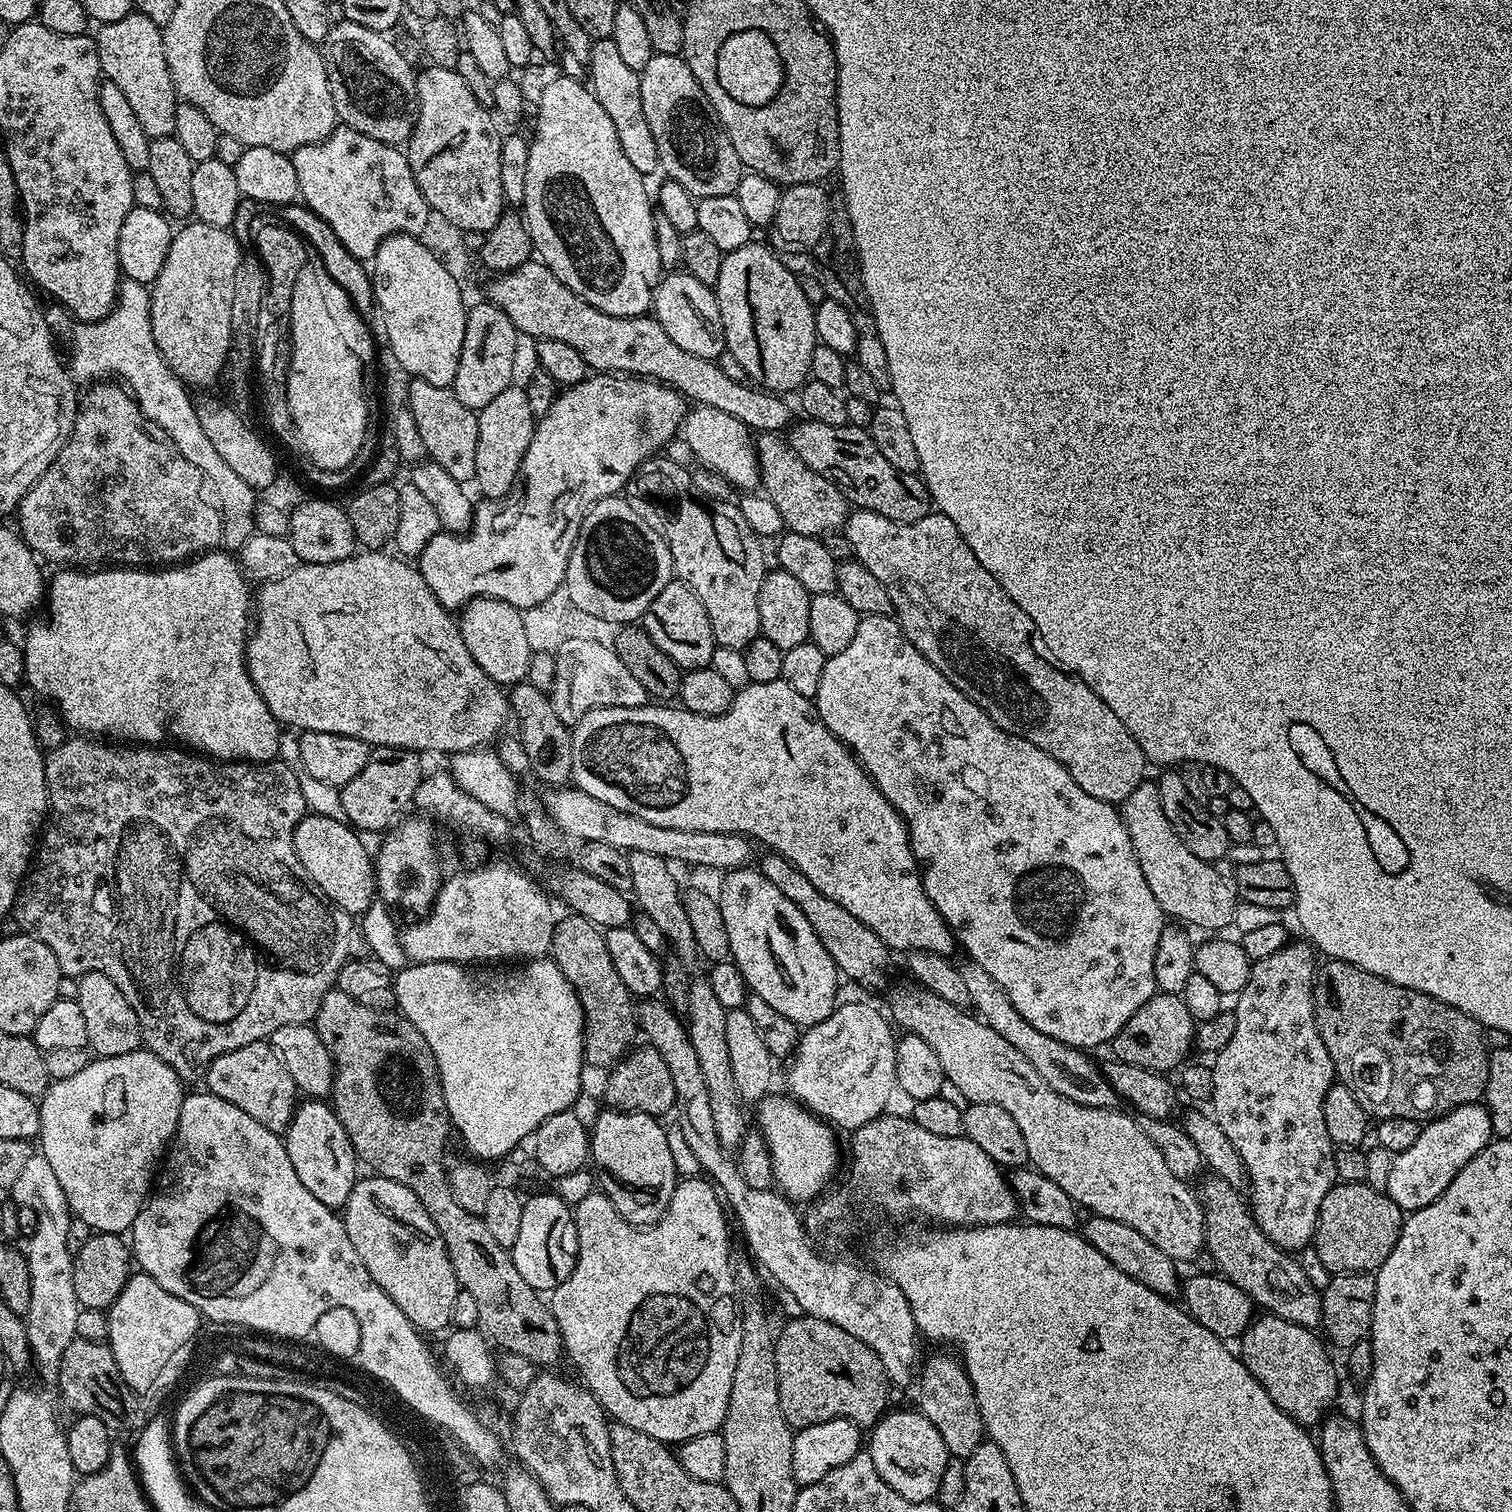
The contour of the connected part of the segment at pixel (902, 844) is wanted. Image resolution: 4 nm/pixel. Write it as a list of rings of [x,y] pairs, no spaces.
[[[778,679],[761,684],[749,682],[733,695],[732,705],[720,716],[694,714],[683,706],[668,707],[672,706],[649,702],[637,708],[606,706],[590,710],[571,729],[573,748],[571,783],[591,797],[598,798],[599,801],[606,802],[617,810],[625,811],[626,814],[645,819],[654,826],[672,827],[674,830],[734,832],[756,842],[761,840],[768,847],[765,849],[771,850],[775,855],[783,856],[798,870],[802,870],[802,874],[806,874],[806,878],[814,882],[816,889],[826,894],[826,898],[834,898],[834,902],[838,902],[838,906],[843,906],[845,910],[850,910],[850,914],[854,914],[858,922],[866,922],[866,926],[870,926],[870,930],[874,930],[878,938],[882,938],[882,942],[889,950],[896,951],[897,948],[901,954],[911,950],[932,951],[945,957],[953,955],[952,947],[955,949],[958,941],[953,936],[952,929],[948,927],[948,923],[942,918],[942,914],[938,914],[938,910],[926,894],[924,878],[916,863],[916,855],[912,852],[908,827],[904,824],[903,818],[896,807],[884,797],[882,790],[878,790],[878,786],[868,776],[868,771],[862,767],[856,755],[823,724],[820,715],[816,712],[815,703],[809,697],[798,694],[798,690],[792,689],[785,680]]]

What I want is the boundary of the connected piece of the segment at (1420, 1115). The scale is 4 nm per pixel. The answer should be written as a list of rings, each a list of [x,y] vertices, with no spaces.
[[[1328,958],[1328,960],[1319,965],[1315,981],[1312,986],[1314,994],[1314,1014],[1316,1015],[1316,1025],[1318,1034],[1326,1046],[1326,1050],[1332,1059],[1332,1071],[1335,1079],[1346,1085],[1346,1087],[1355,1094],[1362,1110],[1367,1112],[1369,1117],[1377,1121],[1386,1118],[1410,1118],[1427,1122],[1435,1120],[1438,1116],[1445,1116],[1452,1108],[1457,1108],[1463,1104],[1475,1104],[1485,1095],[1488,1087],[1488,1057],[1490,1048],[1484,1045],[1485,1033],[1481,1025],[1470,1019],[1462,1010],[1450,1006],[1441,1000],[1435,1000],[1433,996],[1422,994],[1418,990],[1410,990],[1406,986],[1398,986],[1395,979],[1379,976],[1376,972],[1367,972],[1364,968],[1359,968],[1356,964],[1351,964],[1348,958]]]

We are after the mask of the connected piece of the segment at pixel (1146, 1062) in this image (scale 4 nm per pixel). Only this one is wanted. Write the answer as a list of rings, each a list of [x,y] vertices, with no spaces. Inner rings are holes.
[[[1160,992],[1150,997],[1134,1014],[1134,1018],[1130,1018],[1130,1022],[1126,1022],[1122,1030],[1118,1030],[1118,1034],[1110,1041],[1111,1055],[1115,1059],[1139,1068],[1148,1068],[1151,1072],[1168,1074],[1171,1073],[1171,1068],[1179,1069],[1189,1059],[1188,1051],[1193,1051],[1197,1027],[1197,1021],[1193,1020],[1190,1010],[1186,1010],[1183,999],[1179,995]]]

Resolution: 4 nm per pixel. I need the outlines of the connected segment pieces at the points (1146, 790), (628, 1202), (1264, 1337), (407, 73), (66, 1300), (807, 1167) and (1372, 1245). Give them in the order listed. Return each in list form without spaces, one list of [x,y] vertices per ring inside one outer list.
[[[1155,783],[1139,784],[1134,794],[1124,800],[1122,815],[1134,846],[1134,854],[1142,866],[1146,886],[1150,886],[1150,894],[1158,898],[1158,906],[1164,911],[1165,917],[1211,930],[1225,927],[1233,921],[1238,905],[1233,885],[1220,877],[1216,869],[1219,867],[1198,858],[1198,854],[1189,850],[1186,842],[1174,834],[1174,826],[1170,826],[1170,818],[1166,818],[1166,810],[1162,810],[1162,798]]]
[[[604,1110],[590,1129],[590,1160],[593,1165],[596,1163],[599,1187],[627,1224],[658,1223],[678,1183],[668,1133],[660,1123],[650,1114]]]
[[[1260,1314],[1244,1329],[1238,1340],[1240,1360],[1250,1370],[1250,1374],[1254,1374],[1254,1378],[1263,1386],[1266,1394],[1270,1394],[1270,1398],[1274,1398],[1278,1410],[1282,1410],[1290,1418],[1294,1418],[1294,1422],[1305,1426],[1319,1425],[1324,1417],[1333,1411],[1332,1403],[1335,1402],[1336,1391],[1340,1388],[1336,1368],[1332,1365],[1332,1356],[1324,1349],[1325,1341],[1316,1335],[1317,1333],[1313,1329],[1298,1326],[1294,1322],[1282,1319],[1281,1316]]]
[[[341,19],[326,34],[322,55],[337,117],[347,127],[378,142],[404,146],[416,124],[417,73],[414,68],[412,72],[407,58],[388,39],[383,32]]]
[[[34,1154],[26,1167],[18,1174],[10,1196],[19,1206],[30,1206],[36,1215],[36,1229],[27,1241],[26,1255],[30,1266],[30,1310],[24,1317],[26,1334],[30,1338],[30,1350],[34,1368],[44,1380],[55,1381],[60,1374],[62,1354],[66,1346],[78,1339],[78,1314],[81,1307],[74,1294],[74,1256],[66,1246],[66,1232],[70,1229],[74,1215],[68,1206],[66,1194],[54,1174],[53,1167],[41,1154]]]
[[[767,1094],[755,1102],[755,1127],[763,1134],[772,1155],[772,1174],[779,1191],[793,1202],[811,1202],[833,1183],[841,1167],[842,1152],[840,1156],[840,1148],[836,1145],[837,1133],[827,1120],[813,1116],[791,1095],[774,1095]]]
[[[1338,1182],[1322,1198],[1316,1223],[1314,1249],[1328,1274],[1346,1272],[1375,1273],[1390,1258],[1390,1250],[1400,1237],[1406,1213],[1393,1202],[1387,1192],[1374,1190],[1369,1184]]]

